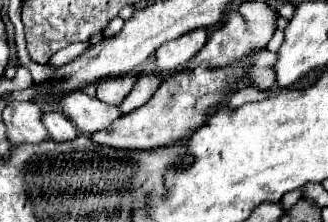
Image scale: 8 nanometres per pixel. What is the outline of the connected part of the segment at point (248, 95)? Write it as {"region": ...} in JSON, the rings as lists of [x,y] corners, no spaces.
{"region":[[[241,86],[239,90],[231,92],[231,96],[229,96],[227,102],[229,102],[231,106],[243,106],[243,104],[247,104],[247,102],[257,102],[257,100],[263,100],[263,98],[267,98],[265,92],[255,90],[253,86]]]}

